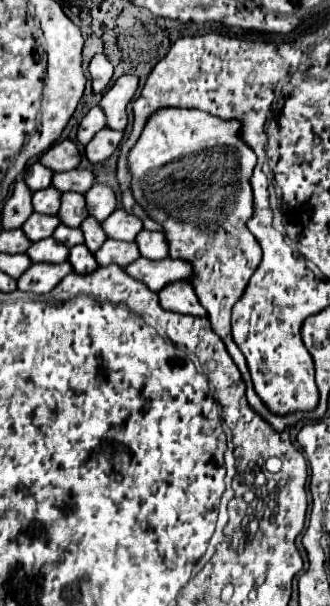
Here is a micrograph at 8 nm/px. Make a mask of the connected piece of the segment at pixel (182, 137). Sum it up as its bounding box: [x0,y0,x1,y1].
[128,107,308,433]

